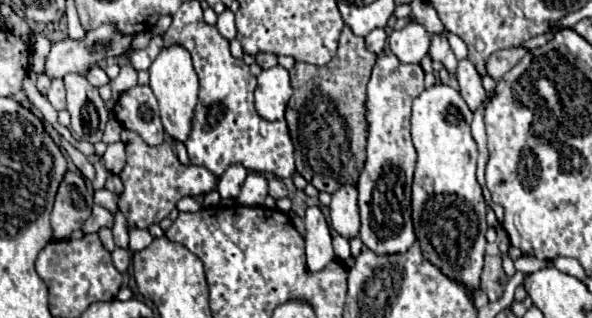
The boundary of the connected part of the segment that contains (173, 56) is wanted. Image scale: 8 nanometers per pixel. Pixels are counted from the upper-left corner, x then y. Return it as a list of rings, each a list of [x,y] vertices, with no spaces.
[[[178,44],[162,48],[160,54],[156,56],[156,60],[150,64],[148,74],[150,74],[150,88],[152,88],[152,92],[160,104],[160,116],[162,116],[164,130],[172,138],[184,142],[184,138],[188,138],[188,130],[190,130],[190,122],[192,122],[192,110],[198,102],[198,98],[196,98],[198,96],[198,74],[194,72],[190,52]]]

